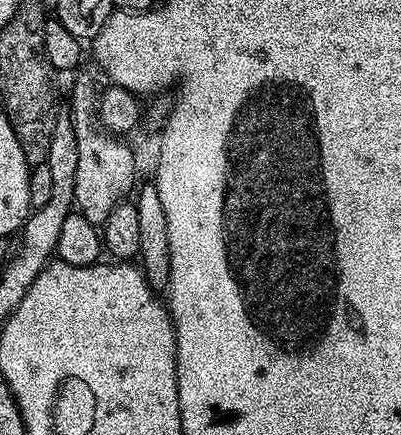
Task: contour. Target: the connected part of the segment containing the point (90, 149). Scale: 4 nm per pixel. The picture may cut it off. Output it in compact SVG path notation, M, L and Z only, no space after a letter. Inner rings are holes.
M78 79L74 83L74 88L70 91L70 104L68 110L70 119L74 122L74 132L76 133L76 153L80 157L76 160L76 185L74 186L74 207L77 214L88 217L95 225L101 225L108 221L108 213L116 209L118 203L127 198L126 195L135 190L134 183L134 151L119 136L109 132L100 125L98 117L98 105L100 102L100 87L97 87L90 79Z

